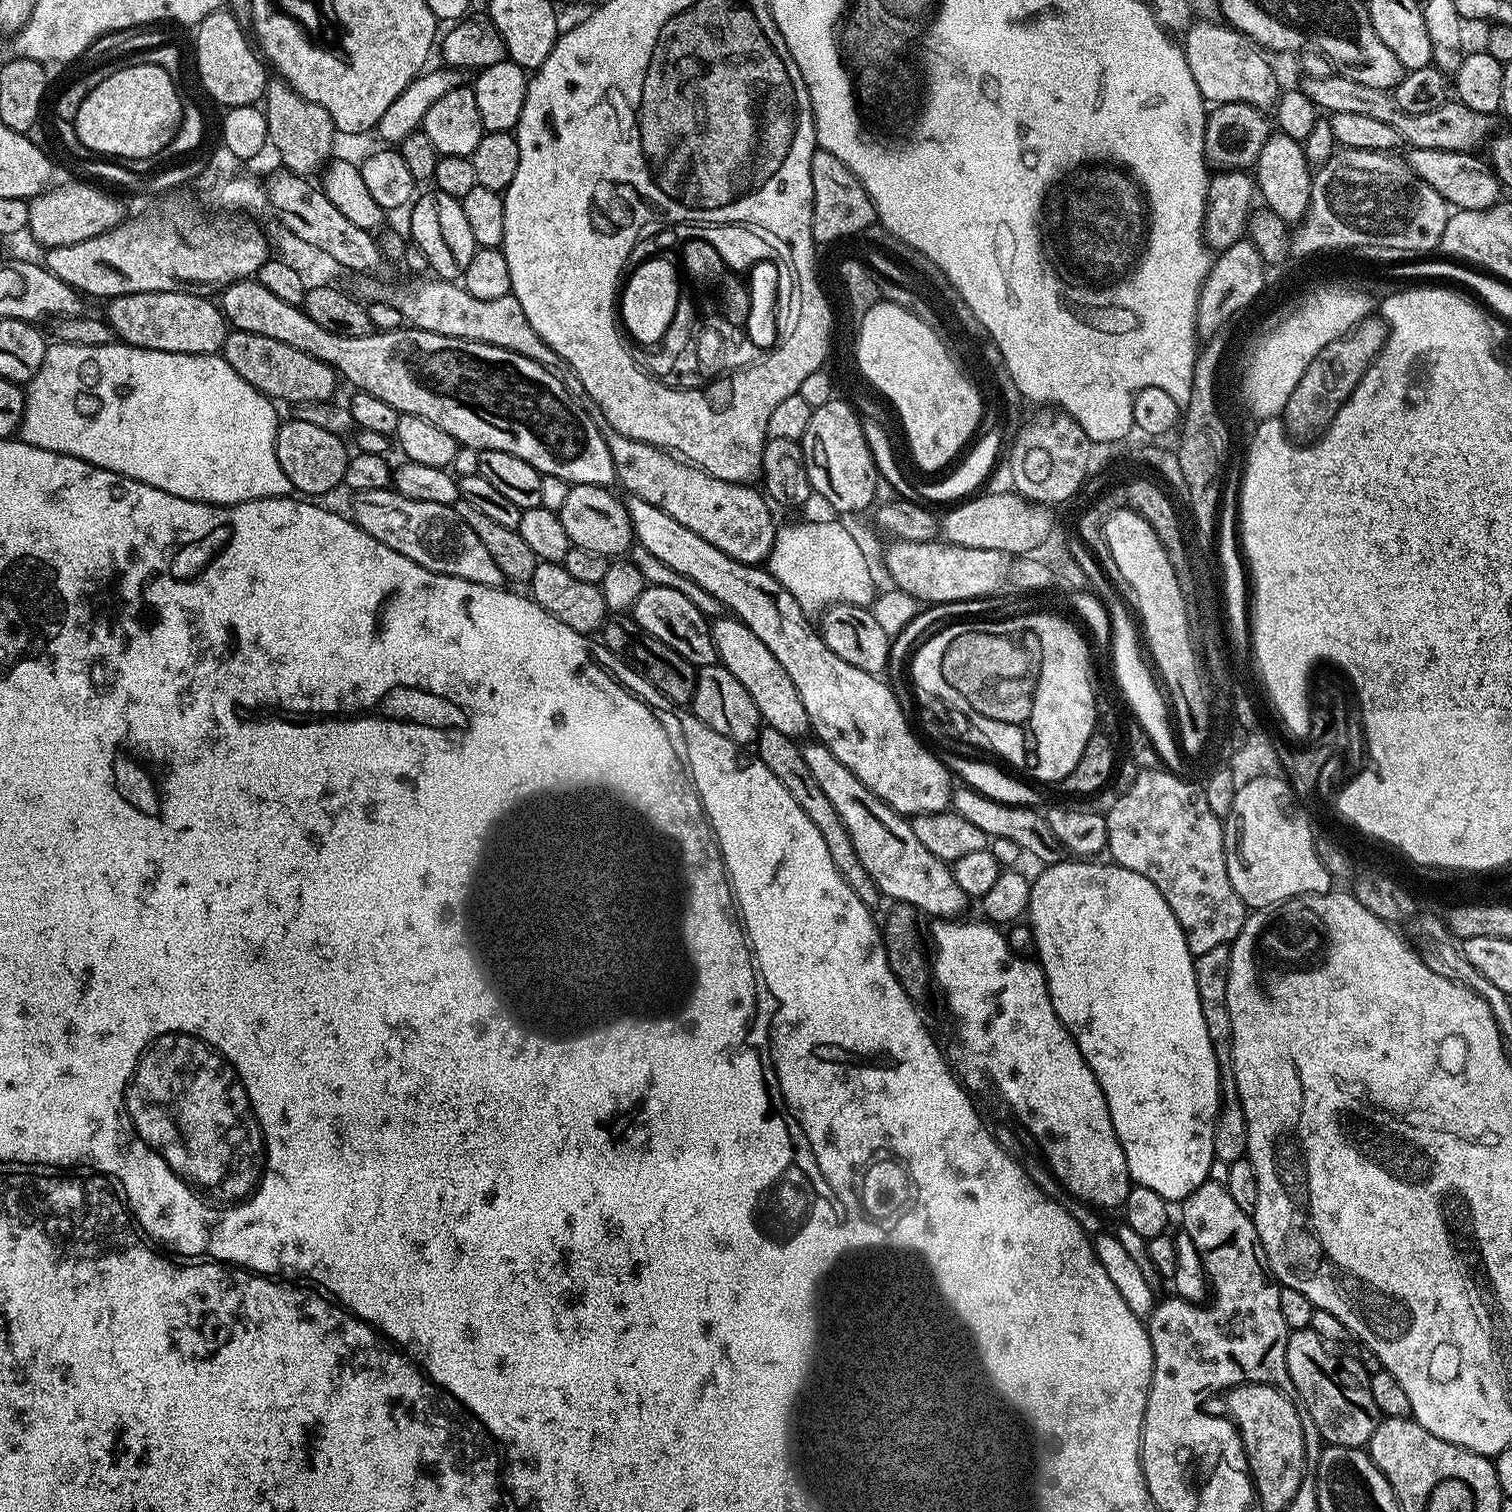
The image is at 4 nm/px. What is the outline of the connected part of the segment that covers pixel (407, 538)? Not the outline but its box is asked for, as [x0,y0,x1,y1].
[347,487,505,588]

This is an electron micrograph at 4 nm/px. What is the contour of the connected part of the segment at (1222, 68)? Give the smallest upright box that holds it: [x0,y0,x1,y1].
[1182,22,1282,110]

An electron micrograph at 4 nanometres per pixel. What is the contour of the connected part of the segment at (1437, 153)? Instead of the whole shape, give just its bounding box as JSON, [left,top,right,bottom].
[1408,147,1502,212]

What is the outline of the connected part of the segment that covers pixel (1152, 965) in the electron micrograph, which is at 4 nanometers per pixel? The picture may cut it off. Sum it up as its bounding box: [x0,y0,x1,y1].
[1026,859,1220,1202]

